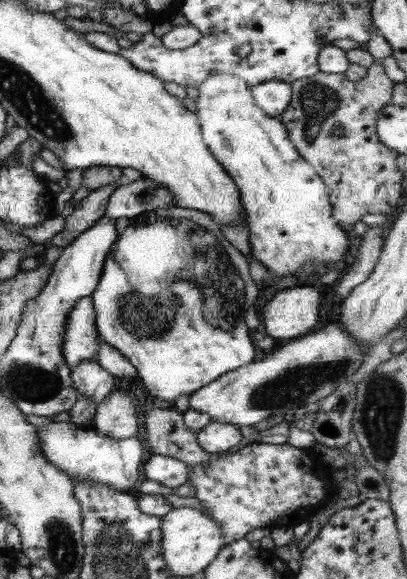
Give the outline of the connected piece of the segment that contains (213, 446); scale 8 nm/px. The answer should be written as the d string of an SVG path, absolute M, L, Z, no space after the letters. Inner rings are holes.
M215 420L209 422L196 436L199 445L212 454L221 454L243 441L238 426Z

